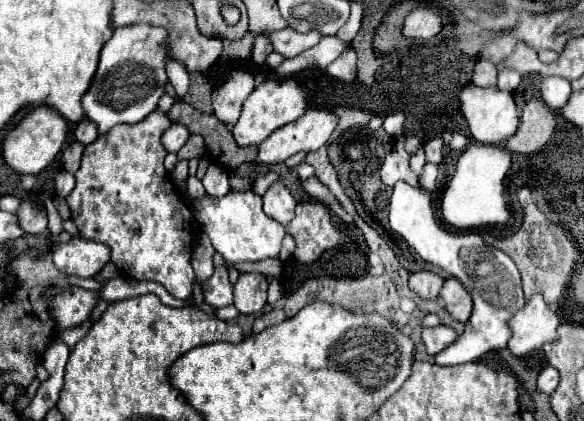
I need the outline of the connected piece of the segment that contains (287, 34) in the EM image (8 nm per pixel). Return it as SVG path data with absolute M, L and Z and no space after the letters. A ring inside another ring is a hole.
M282 29L282 31L274 31L274 51L278 51L280 55L284 55L286 59L300 55L302 51L318 45L318 41L324 35L316 29L308 31L308 33L298 33L294 29Z

